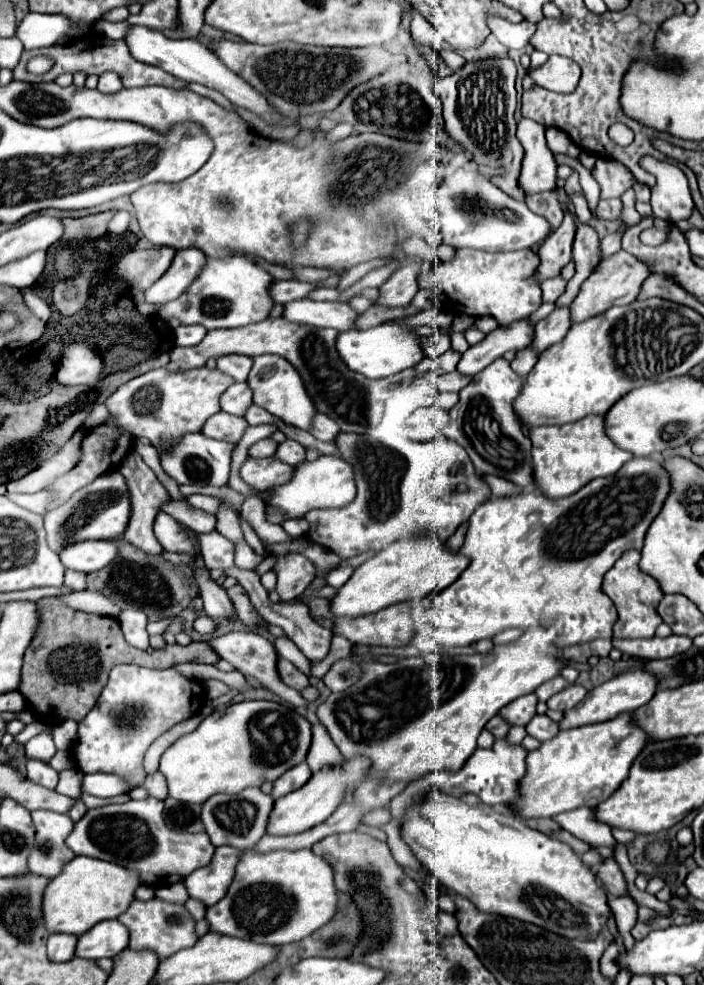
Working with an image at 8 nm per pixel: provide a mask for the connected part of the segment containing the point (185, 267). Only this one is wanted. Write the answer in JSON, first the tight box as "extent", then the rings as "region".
{"extent":[145,249,205,305],"region":[[[177,249],[167,273],[145,291],[145,301],[161,305],[177,299],[189,287],[193,277],[197,277],[203,263],[205,253],[201,253],[201,249]]]}

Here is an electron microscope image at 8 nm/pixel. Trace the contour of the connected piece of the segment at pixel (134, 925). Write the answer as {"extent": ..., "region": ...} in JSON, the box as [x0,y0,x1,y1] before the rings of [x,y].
{"extent":[117,899,197,959],"region":[[[149,899],[149,901],[131,901],[129,909],[117,917],[131,933],[129,947],[131,949],[153,949],[159,959],[165,959],[173,955],[179,949],[185,949],[197,941],[195,935],[195,921],[191,915],[185,911],[183,905],[173,905],[165,903],[161,899]]]}

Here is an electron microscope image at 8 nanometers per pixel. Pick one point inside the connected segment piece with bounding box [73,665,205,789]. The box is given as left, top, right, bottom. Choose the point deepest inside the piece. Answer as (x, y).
(137, 705)

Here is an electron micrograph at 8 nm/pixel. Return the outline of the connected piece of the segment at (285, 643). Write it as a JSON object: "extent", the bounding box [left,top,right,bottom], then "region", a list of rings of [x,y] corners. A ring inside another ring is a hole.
{"extent":[275,637,310,676],"region":[[[287,637],[275,640],[275,648],[280,657],[291,661],[300,671],[310,676],[310,660],[307,659],[297,646]]]}

